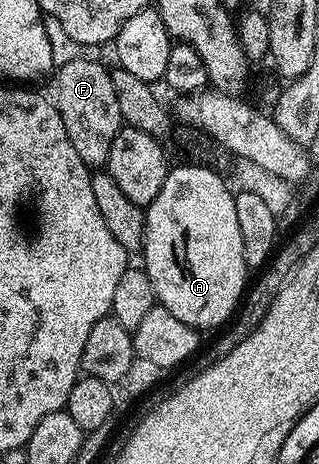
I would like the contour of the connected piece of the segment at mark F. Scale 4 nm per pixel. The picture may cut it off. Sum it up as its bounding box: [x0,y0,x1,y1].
[55,59,124,170]

